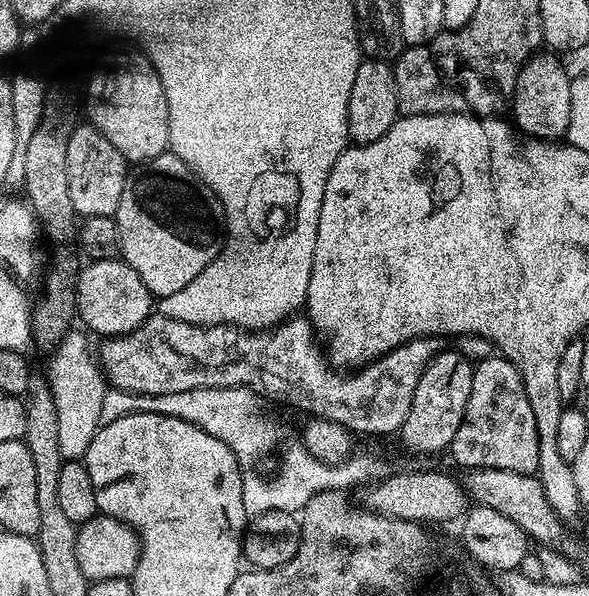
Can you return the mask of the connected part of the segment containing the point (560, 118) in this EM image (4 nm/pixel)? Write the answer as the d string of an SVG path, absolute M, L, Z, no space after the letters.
M538 53L529 56L519 73L511 104L511 119L518 131L531 139L561 141L565 139L571 115L571 75L565 72L558 56Z

